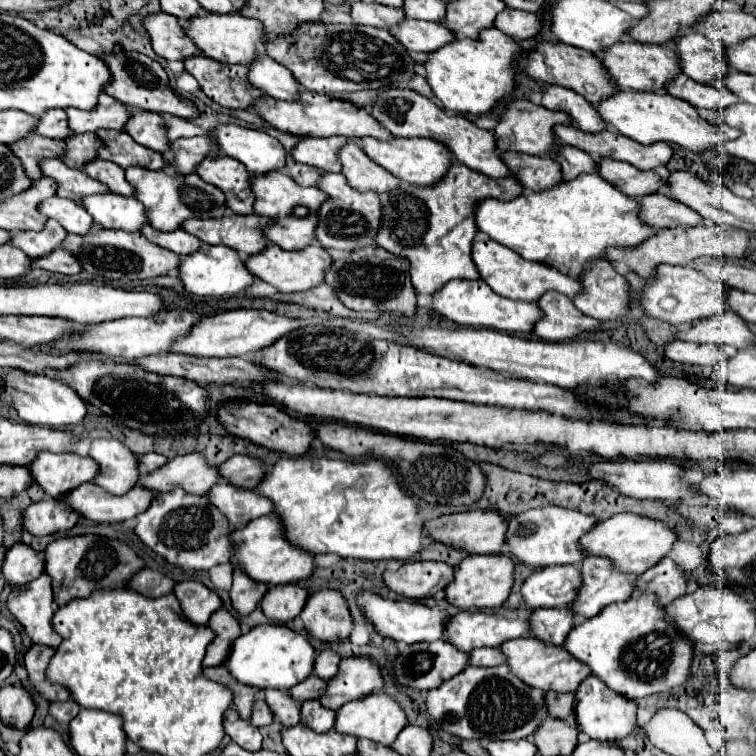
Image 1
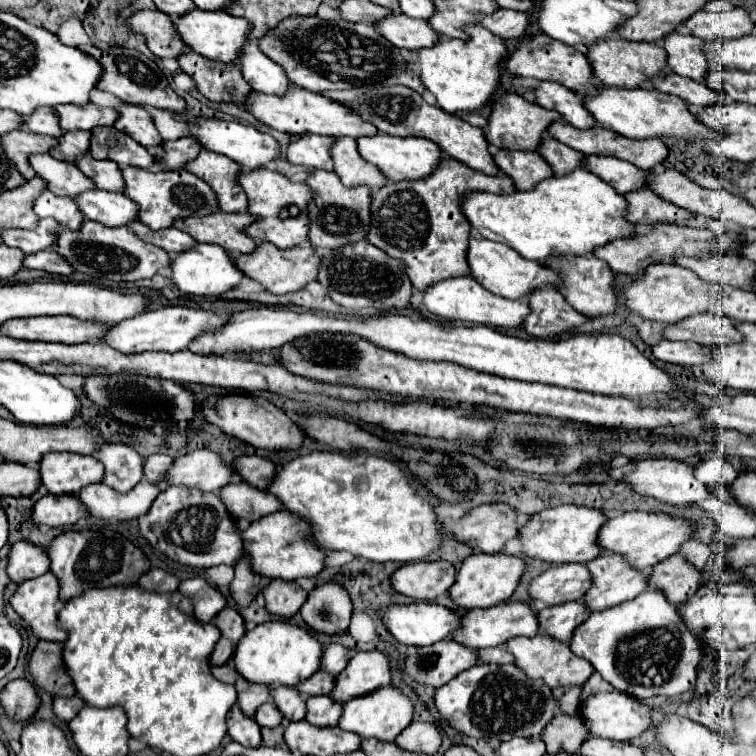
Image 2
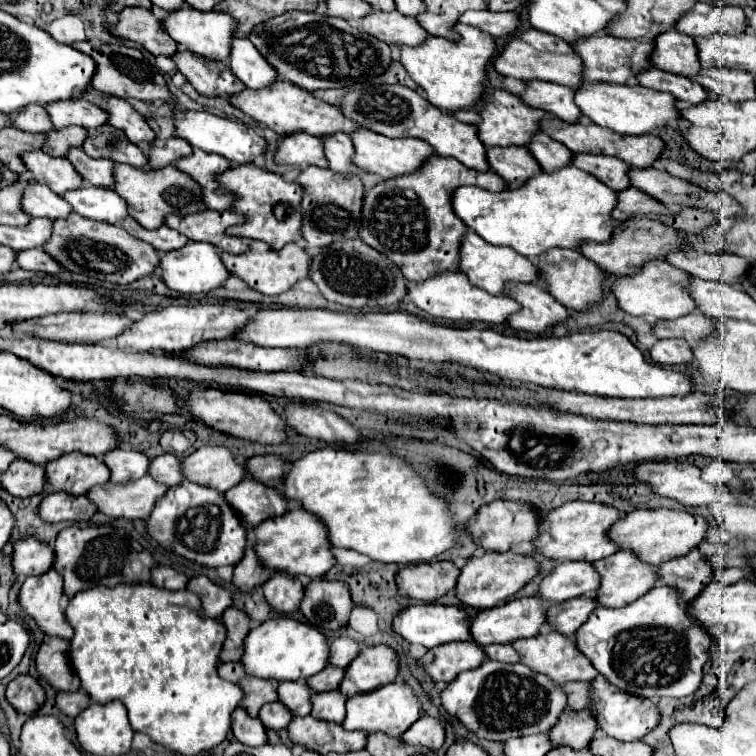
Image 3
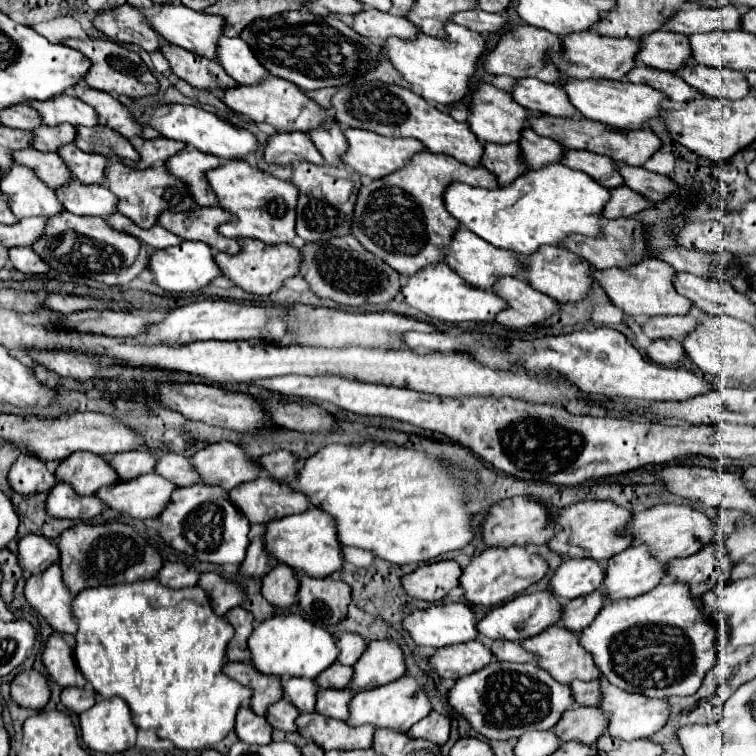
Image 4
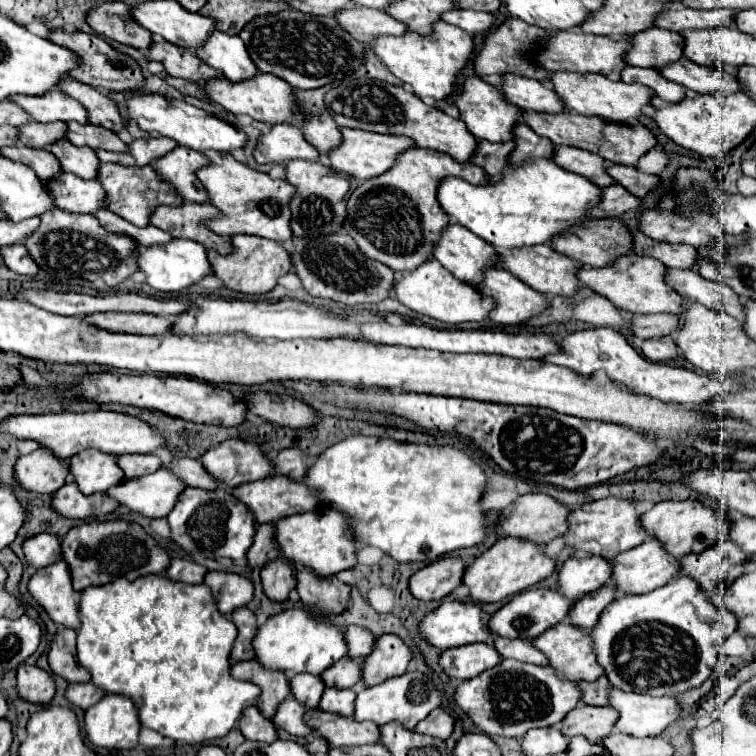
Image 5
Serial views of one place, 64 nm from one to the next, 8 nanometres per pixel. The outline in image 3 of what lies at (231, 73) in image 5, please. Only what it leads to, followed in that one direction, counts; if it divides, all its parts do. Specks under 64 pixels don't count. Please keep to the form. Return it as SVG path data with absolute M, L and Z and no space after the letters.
M246 38L232 40L228 66L238 80L254 90L266 88L278 80L276 70L272 70L272 66L266 64L264 58L260 58L260 52L256 52L254 44Z

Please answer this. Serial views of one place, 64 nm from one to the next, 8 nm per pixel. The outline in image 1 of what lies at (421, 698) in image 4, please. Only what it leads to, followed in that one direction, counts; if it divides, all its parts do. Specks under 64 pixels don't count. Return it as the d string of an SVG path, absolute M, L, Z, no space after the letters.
M376 692L376 694L370 694L366 698L352 700L352 702L344 704L336 712L336 724L334 724L334 728L336 728L336 732L342 732L342 734L352 734L356 738L368 738L368 740L374 740L378 744L390 746L406 724L408 724L406 712L398 704L398 700L392 698L386 692Z

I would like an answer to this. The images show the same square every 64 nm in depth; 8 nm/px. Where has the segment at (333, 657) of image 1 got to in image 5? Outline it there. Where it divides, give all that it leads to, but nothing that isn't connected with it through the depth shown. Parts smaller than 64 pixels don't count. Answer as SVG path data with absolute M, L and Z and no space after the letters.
M348 626L344 636L348 640L348 656L358 656L358 658L366 658L376 642L376 636L364 626Z

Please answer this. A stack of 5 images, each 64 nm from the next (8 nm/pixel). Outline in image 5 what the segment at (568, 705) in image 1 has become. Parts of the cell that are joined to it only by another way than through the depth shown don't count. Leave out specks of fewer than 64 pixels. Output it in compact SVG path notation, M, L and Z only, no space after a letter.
M600 676L596 682L580 682L582 692L584 692L584 702L594 704L594 706L606 706L610 704L610 680L606 676Z

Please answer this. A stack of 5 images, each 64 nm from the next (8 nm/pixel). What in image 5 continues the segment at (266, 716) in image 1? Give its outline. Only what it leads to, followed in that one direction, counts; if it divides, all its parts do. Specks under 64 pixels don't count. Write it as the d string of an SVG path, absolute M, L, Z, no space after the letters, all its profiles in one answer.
M290 698L290 700L284 700L284 704L280 704L276 716L272 718L272 722L278 726L278 728L284 728L286 732L294 734L294 736L310 736L314 730L304 722L304 714L308 712L308 708L298 702L296 698Z

